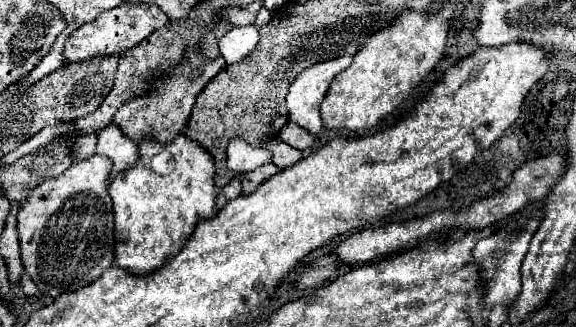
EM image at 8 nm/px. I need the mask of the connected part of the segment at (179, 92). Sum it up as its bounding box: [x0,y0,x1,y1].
[115,50,225,144]

